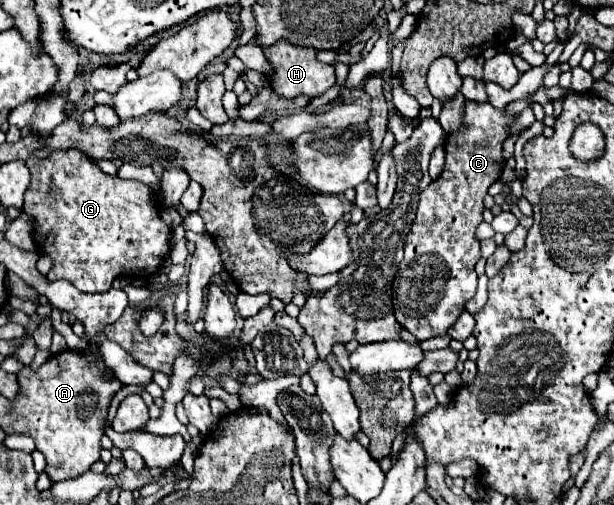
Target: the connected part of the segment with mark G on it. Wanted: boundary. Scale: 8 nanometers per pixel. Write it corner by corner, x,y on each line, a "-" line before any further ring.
78,149
54,151
46,159
26,163
32,173
32,183
24,197
22,211
34,219
34,243
40,253
50,255
52,269
46,275
50,281
66,279
82,293
102,293
112,287
116,277
152,277
170,255
172,229
162,221
162,203
152,187
140,181
124,181
110,177

